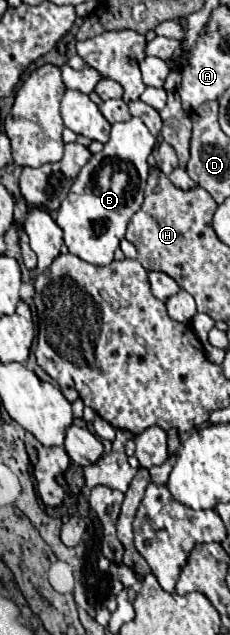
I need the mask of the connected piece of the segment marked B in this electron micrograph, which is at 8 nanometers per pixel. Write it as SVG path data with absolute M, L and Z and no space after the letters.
M140 118L112 124L112 134L104 150L92 154L86 166L82 166L66 200L58 208L56 224L64 230L64 244L74 256L94 266L106 266L114 260L128 220L142 206L148 180L148 156L154 152L156 142Z

